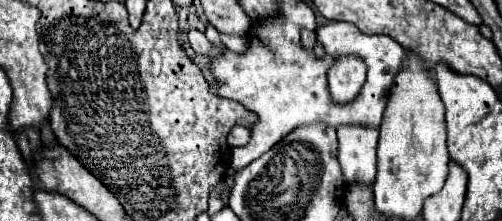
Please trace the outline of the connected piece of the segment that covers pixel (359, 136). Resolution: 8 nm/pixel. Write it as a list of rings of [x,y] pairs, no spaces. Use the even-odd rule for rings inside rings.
[[[338,127],[338,161],[348,183],[362,181],[372,185],[376,175],[376,143],[378,129],[370,127]]]

